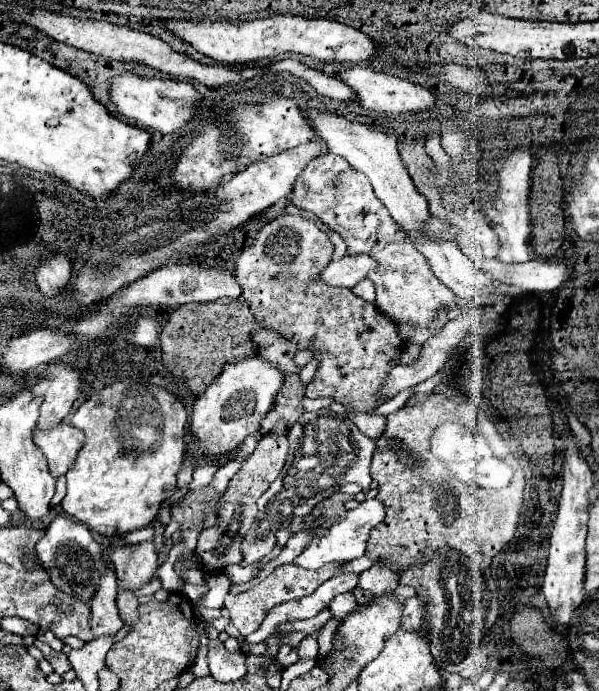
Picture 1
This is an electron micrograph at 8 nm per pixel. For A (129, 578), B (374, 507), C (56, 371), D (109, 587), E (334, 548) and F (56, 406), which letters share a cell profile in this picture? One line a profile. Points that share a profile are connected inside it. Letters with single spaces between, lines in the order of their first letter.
A
B E
C F
D

